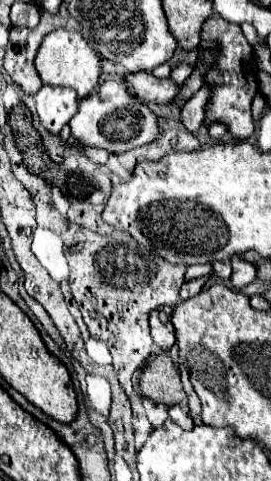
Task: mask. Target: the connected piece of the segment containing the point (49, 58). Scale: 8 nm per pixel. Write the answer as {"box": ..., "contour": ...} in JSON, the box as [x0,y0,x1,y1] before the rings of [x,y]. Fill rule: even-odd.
{"box":[34,28,100,98],"contour":[[[58,28],[58,30],[46,34],[46,38],[42,40],[42,44],[38,48],[34,64],[36,64],[36,70],[44,84],[74,88],[78,92],[78,98],[88,96],[98,86],[100,56],[78,32],[68,32],[64,28]]]}

